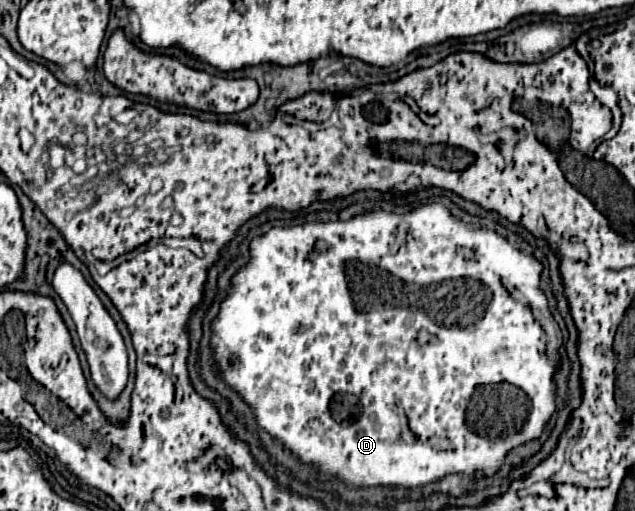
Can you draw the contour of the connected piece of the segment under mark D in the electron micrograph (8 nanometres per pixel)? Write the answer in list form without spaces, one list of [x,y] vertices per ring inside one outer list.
[[[426,204],[404,216],[372,212],[356,216],[348,222],[308,222],[294,228],[272,228],[268,234],[252,240],[250,256],[250,264],[234,276],[232,292],[220,304],[220,314],[212,324],[212,348],[218,360],[218,370],[226,384],[242,394],[254,408],[258,426],[282,440],[302,462],[314,464],[322,478],[340,476],[352,486],[394,484],[402,488],[416,488],[418,484],[434,482],[450,472],[462,472],[470,478],[480,474],[490,476],[498,472],[502,458],[510,448],[538,438],[544,424],[554,414],[556,404],[552,374],[560,358],[560,330],[550,316],[546,296],[538,286],[542,264],[534,256],[516,250],[494,230],[466,226],[442,204]]]

